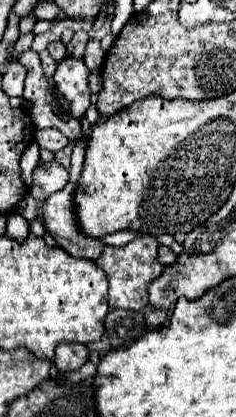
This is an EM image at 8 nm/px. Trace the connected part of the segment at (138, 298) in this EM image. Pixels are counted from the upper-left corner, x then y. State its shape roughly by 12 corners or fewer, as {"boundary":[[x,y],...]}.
{"boundary":[[136,237],[104,247],[96,265],[110,285],[110,307],[144,313],[148,327],[168,313],[148,303],[160,275],[160,241]]}

